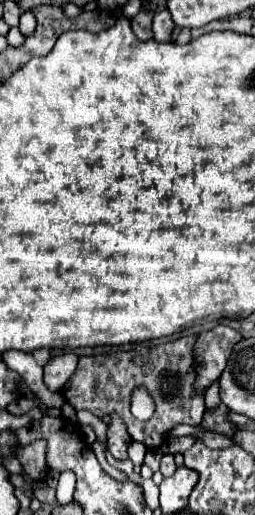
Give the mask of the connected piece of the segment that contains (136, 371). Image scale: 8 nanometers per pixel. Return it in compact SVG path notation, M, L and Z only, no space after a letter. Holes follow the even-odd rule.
M183 336L179 340L143 350L109 352L103 356L81 356L75 374L63 388L63 396L77 410L89 410L99 418L109 414L121 416L133 440L145 444L149 450L161 448L161 442L167 440L167 434L177 424L197 426L205 412L205 396L195 388L199 368L193 356L195 342L197 336ZM137 386L147 388L147 392L155 400L155 414L145 422L137 420L129 410L131 394Z

